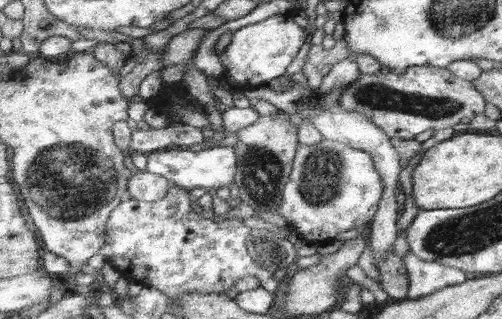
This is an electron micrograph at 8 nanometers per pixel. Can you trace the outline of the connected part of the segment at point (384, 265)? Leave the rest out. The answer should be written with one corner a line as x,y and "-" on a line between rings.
387,252
387,256
377,264
379,282
389,299
403,301
409,299
409,277
403,264
403,258
394,252

